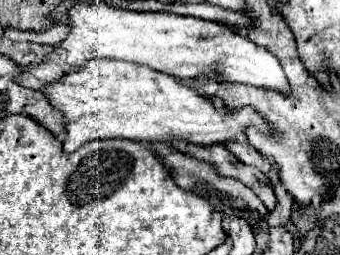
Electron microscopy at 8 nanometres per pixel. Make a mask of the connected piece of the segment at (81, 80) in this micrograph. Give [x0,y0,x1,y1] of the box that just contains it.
[44,59,274,153]

